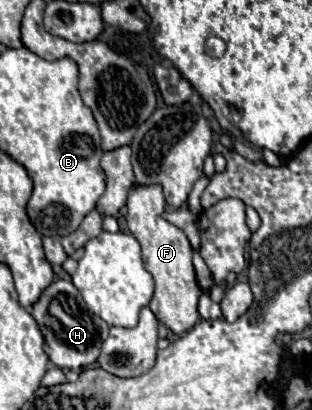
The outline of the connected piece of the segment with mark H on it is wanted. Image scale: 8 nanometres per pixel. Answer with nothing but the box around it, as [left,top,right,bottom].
[31,279,109,371]

